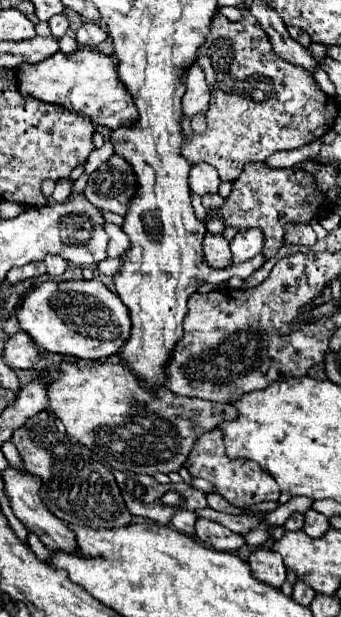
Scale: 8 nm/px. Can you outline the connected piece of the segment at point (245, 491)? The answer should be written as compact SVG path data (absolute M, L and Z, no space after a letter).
M220 428L210 430L210 432L202 434L202 438L198 438L198 442L192 446L192 452L186 458L184 466L188 468L188 472L194 478L208 480L212 484L212 492L220 494L232 506L238 506L238 508L246 508L250 504L260 504L260 502L270 502L270 500L276 502L278 496L280 496L280 486L254 460L242 460L242 458L240 460L230 460L226 456L224 432Z

